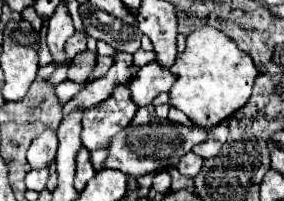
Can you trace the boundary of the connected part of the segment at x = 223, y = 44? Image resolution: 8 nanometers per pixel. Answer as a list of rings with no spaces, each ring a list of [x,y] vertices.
[[[211,26],[197,28],[187,36],[187,48],[177,54],[169,70],[177,76],[177,82],[169,90],[169,104],[187,114],[189,120],[201,128],[223,124],[245,106],[257,78],[255,62],[237,50],[233,40]]]

